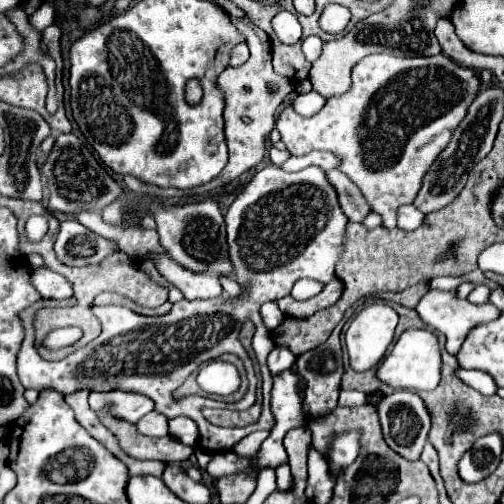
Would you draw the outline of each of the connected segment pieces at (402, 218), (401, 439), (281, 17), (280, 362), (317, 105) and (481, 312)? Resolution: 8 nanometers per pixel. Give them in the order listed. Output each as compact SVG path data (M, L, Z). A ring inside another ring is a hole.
M413 205L401 207L401 209L397 211L397 217L399 217L397 227L403 229L403 231L413 231L413 229L421 227L421 223L423 223L423 219L425 219L425 215L423 215L419 209L415 209Z
M395 391L393 395L387 395L381 401L377 401L377 415L379 415L383 439L387 441L387 445L405 459L411 459L411 461L419 459L421 449L427 443L427 433L431 425L429 415L425 411L425 403L419 399L419 395L411 391Z
M280 11L272 20L274 32L280 41L287 45L295 44L295 42L290 42L291 29L293 27L293 30L295 30L294 28L298 26L300 25L297 22L296 15L289 13L288 11Z
M275 347L271 351L271 355L269 355L269 371L271 371L271 375L279 375L281 371L289 369L289 365L293 365L293 363L295 363L295 357L285 347Z
M311 91L311 93L305 93L305 95L297 95L295 101L293 101L293 107L299 115L309 117L309 115L317 113L325 105L325 101L327 99L323 95L319 95L317 91Z
M429 289L429 291L421 297L421 301L417 303L415 311L419 313L419 317L421 317L429 327L441 331L441 333L447 337L445 347L447 347L447 351L449 351L451 355L455 355L455 353L461 349L461 345L463 345L463 341L465 341L465 337L469 335L471 329L475 329L477 325L495 321L495 319L501 315L501 311L499 311L493 303L475 305L475 303L469 303L467 299L459 299L455 291L439 291L439 289Z

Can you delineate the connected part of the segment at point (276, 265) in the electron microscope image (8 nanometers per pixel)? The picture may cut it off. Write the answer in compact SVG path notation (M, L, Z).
M277 165L263 167L251 183L237 195L233 205L225 213L229 255L235 267L235 279L245 287L245 293L237 299L227 299L217 313L209 315L205 301L177 301L171 311L159 317L137 315L127 307L119 305L93 305L93 315L101 321L101 335L87 343L83 349L67 355L61 361L45 361L35 349L35 327L33 319L43 305L75 305L75 299L43 299L21 313L25 325L25 341L17 357L17 373L25 389L53 389L63 395L73 391L113 391L123 389L129 393L141 393L155 403L155 411L165 417L185 415L193 419L199 427L199 447L209 453L229 451L245 435L257 429L271 429L275 417L271 413L271 377L263 375L263 413L255 425L241 429L215 427L203 416L203 407L218 400L201 396L187 396L181 401L171 399L171 393L187 379L203 359L215 359L223 353L235 353L243 349L239 343L239 331L245 321L261 327L259 307L267 301L277 301L289 295L291 287L299 279L315 279L319 283L329 283L335 277L335 263L339 261L345 247L345 229L349 219L345 217L337 193L329 181L325 181L325 171L319 167L307 167L297 173L287 173Z

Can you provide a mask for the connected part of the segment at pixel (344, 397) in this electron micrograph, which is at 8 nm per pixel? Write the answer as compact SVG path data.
M341 391L339 397L339 407L357 407L357 405L365 405L367 395L359 393L359 391Z

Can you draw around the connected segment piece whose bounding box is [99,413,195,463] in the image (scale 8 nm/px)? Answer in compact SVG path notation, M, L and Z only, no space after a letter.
M101 413L99 419L119 437L119 443L125 449L125 453L129 453L135 459L157 459L163 463L177 463L187 460L195 451L194 448L183 445L181 441L175 441L173 437L151 439L139 435L135 425L109 417L107 413Z

